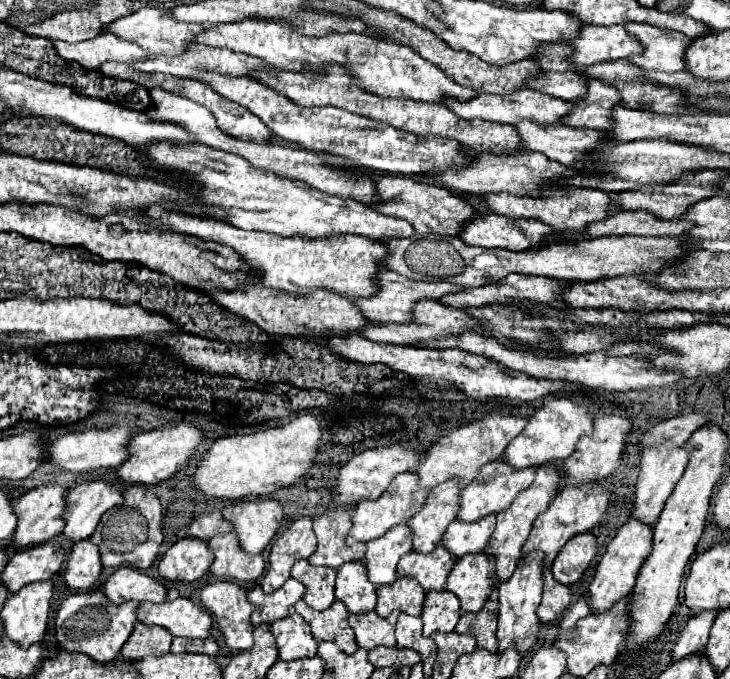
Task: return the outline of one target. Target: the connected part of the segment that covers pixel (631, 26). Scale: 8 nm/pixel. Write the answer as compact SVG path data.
M624 23L626 31L642 43L642 55L630 55L630 63L642 69L660 71L682 71L684 69L684 49L690 37L680 31L666 31L648 23Z

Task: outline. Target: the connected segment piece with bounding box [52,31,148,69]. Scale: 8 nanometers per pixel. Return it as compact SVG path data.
M102 31L98 39L88 39L82 43L52 41L52 45L58 51L58 55L62 55L62 59L76 61L86 69L98 69L106 61L132 63L132 61L148 57L136 43L122 41L108 31Z

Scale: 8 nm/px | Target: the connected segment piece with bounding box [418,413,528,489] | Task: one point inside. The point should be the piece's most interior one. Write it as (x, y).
(462, 453)

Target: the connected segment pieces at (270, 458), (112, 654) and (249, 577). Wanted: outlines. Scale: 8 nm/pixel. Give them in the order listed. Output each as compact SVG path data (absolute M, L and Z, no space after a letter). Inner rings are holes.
M316 413L298 415L282 427L270 427L270 429L250 433L250 435L222 437L200 459L198 471L194 473L196 487L204 495L216 497L216 499L242 499L242 497L248 497L248 495L260 495L260 497L270 495L270 493L274 493L282 487L298 483L298 479L302 479L308 473L308 469L314 465L314 461L318 457L318 445L320 443L322 443L322 419Z
M92 589L66 597L56 615L56 637L60 647L64 647L66 651L80 651L96 659L98 663L114 661L134 629L138 605L140 603L110 603L110 599L102 595L102 589Z
M234 531L216 535L210 539L210 549L214 551L216 559L210 571L218 579L238 579L238 581L254 581L262 577L266 569L266 561L262 555L250 555L242 551L238 543L238 535Z

